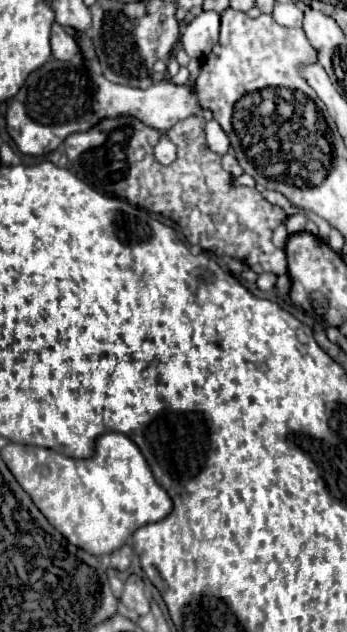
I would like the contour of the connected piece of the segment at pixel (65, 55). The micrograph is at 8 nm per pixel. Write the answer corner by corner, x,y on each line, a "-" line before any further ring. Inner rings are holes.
57,22
51,28
51,50
57,60
71,60
75,54
79,54
79,46
73,36
67,34

